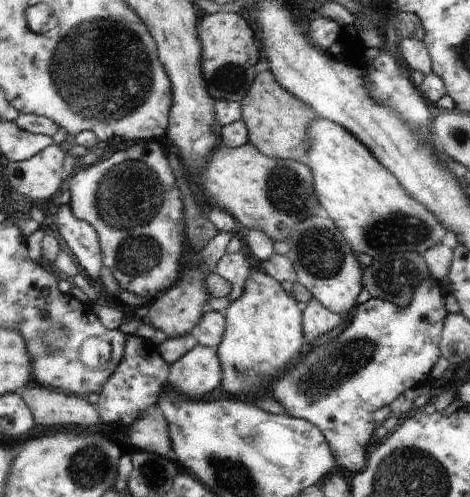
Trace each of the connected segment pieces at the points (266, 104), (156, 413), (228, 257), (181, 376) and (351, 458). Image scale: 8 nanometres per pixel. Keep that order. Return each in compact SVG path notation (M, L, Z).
M272 71L261 72L240 104L241 121L246 126L250 145L268 157L305 162L313 146L309 128L317 119L316 112L300 97L294 96L278 83Z
M154 405L142 418L138 418L131 425L131 444L139 451L164 456L176 462L176 454L172 450L168 424L159 408Z
M242 252L236 254L224 254L218 262L216 273L222 276L227 282L230 282L230 294L228 300L230 303L240 299L245 292L245 284L249 280L248 260L242 256Z
M202 345L192 348L185 356L172 362L168 368L168 378L166 378L166 389L177 392L180 396L190 400L201 400L202 396L211 393L216 388L221 387L222 366L218 360L218 354Z
M428 274L428 277L415 289L412 301L406 306L399 307L398 305L376 298L368 300L365 304L358 305L356 314L354 314L354 319L350 322L350 326L348 326L346 330L340 332L335 339L324 340L320 344L315 344L313 347L307 349L302 360L298 362L298 366L294 368L289 375L286 375L284 380L278 380L278 382L274 384L274 396L272 398L284 406L284 410L289 416L308 420L311 424L316 425L324 434L325 440L328 442L330 449L333 452L333 456L337 458L338 466L350 470L352 474L365 471L364 466L367 466L366 444L372 440L374 428L378 426L378 424L372 420L372 414L374 414L378 408L382 408L382 406L389 406L390 402L396 400L402 392L405 392L410 388L423 387L423 385L430 381L428 374L430 374L432 368L434 368L434 364L438 362L438 358L440 358L441 350L438 350L438 342L441 342L440 334L444 334L442 331L442 324L445 324L444 318L447 318L444 298L442 298L442 288L438 286L438 283L438 281Z

